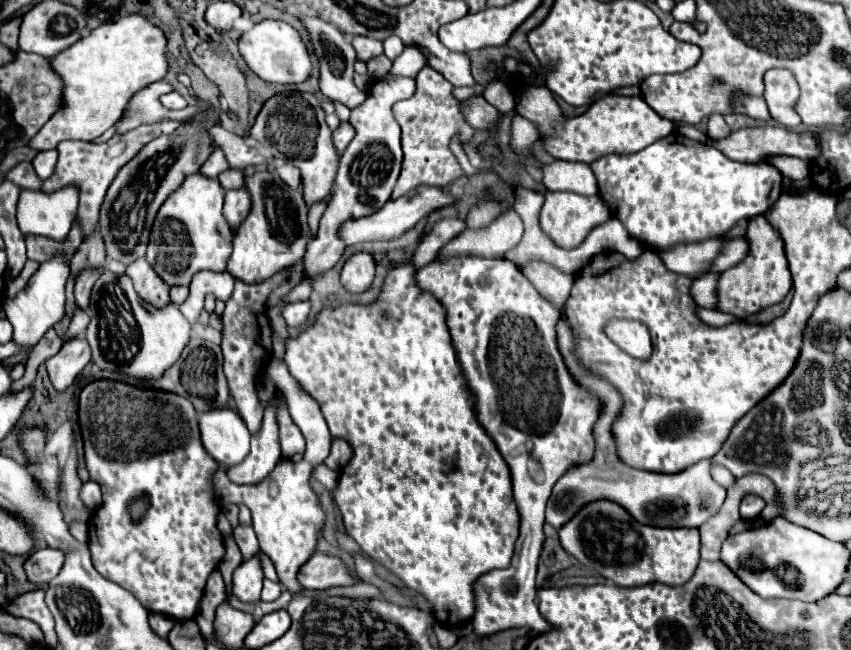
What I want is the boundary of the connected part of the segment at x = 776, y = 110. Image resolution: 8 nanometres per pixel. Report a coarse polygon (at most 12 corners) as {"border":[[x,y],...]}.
{"border":[[792,71],[764,75],[764,101],[772,119],[798,127],[800,89]]}

